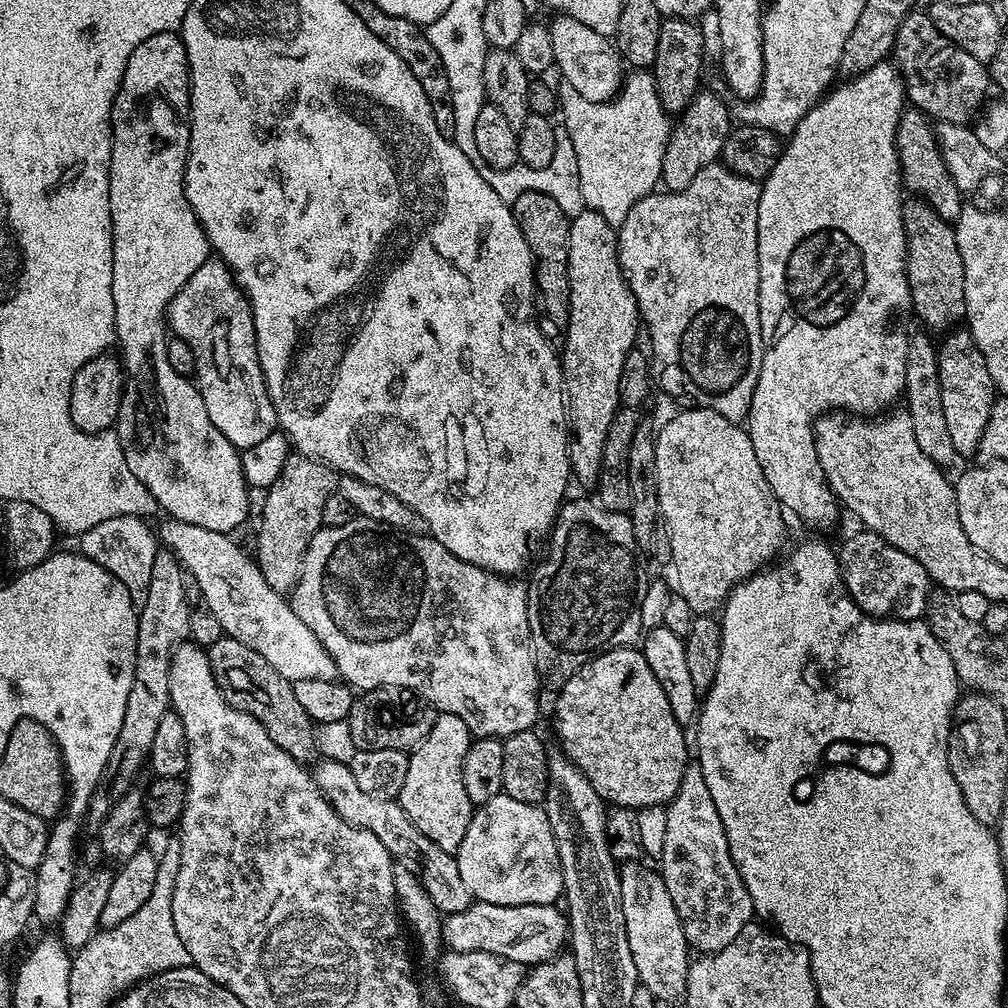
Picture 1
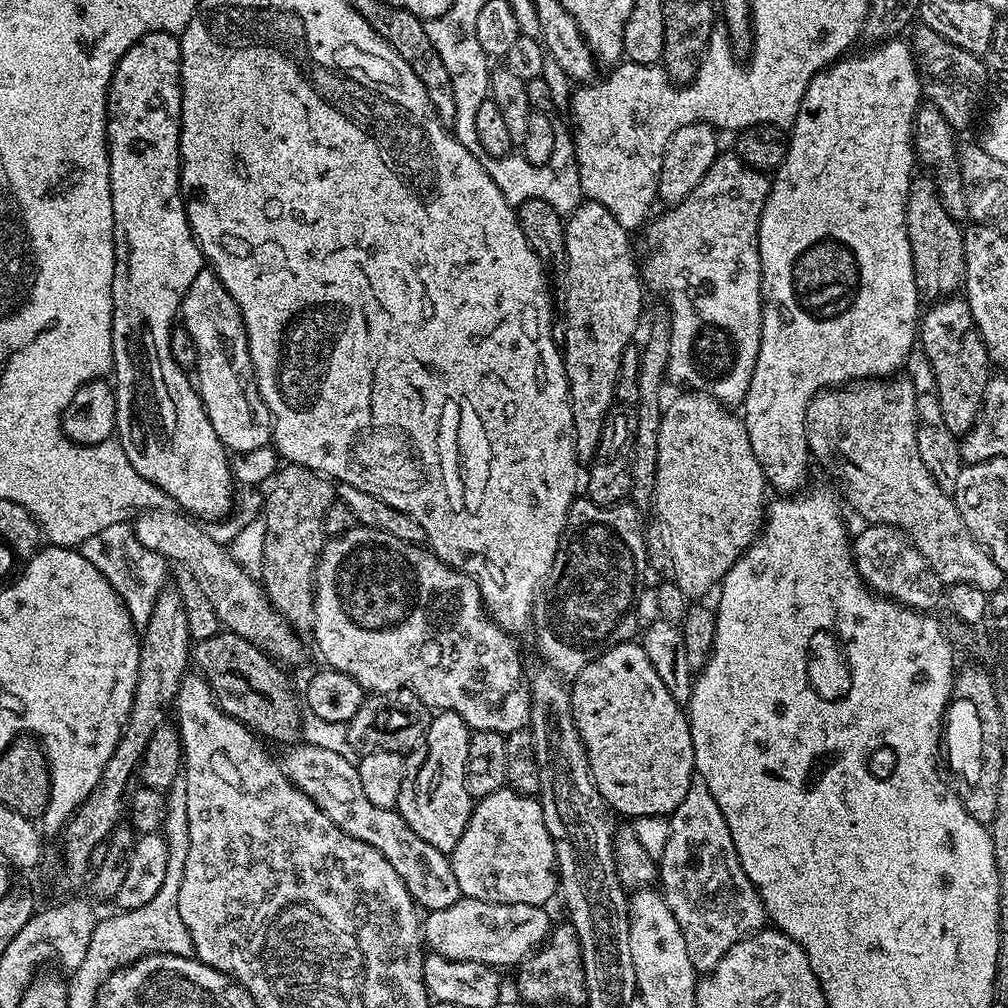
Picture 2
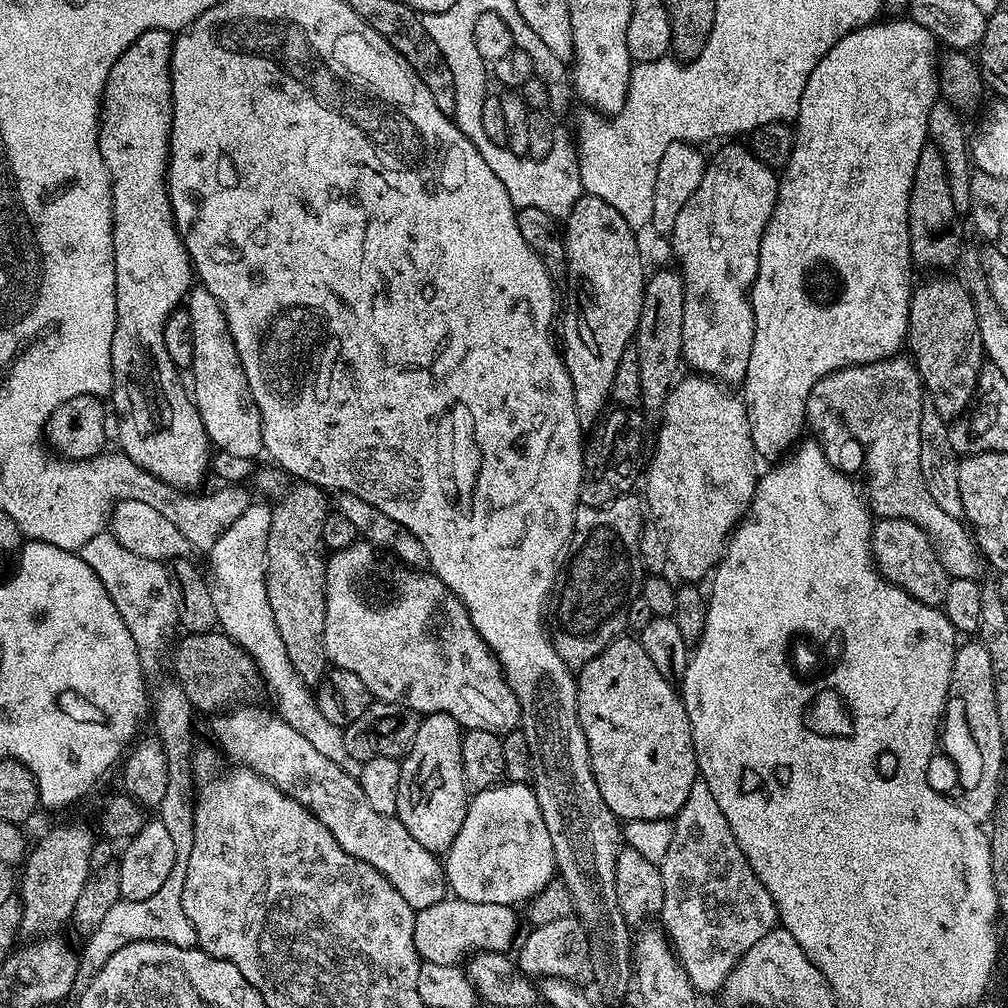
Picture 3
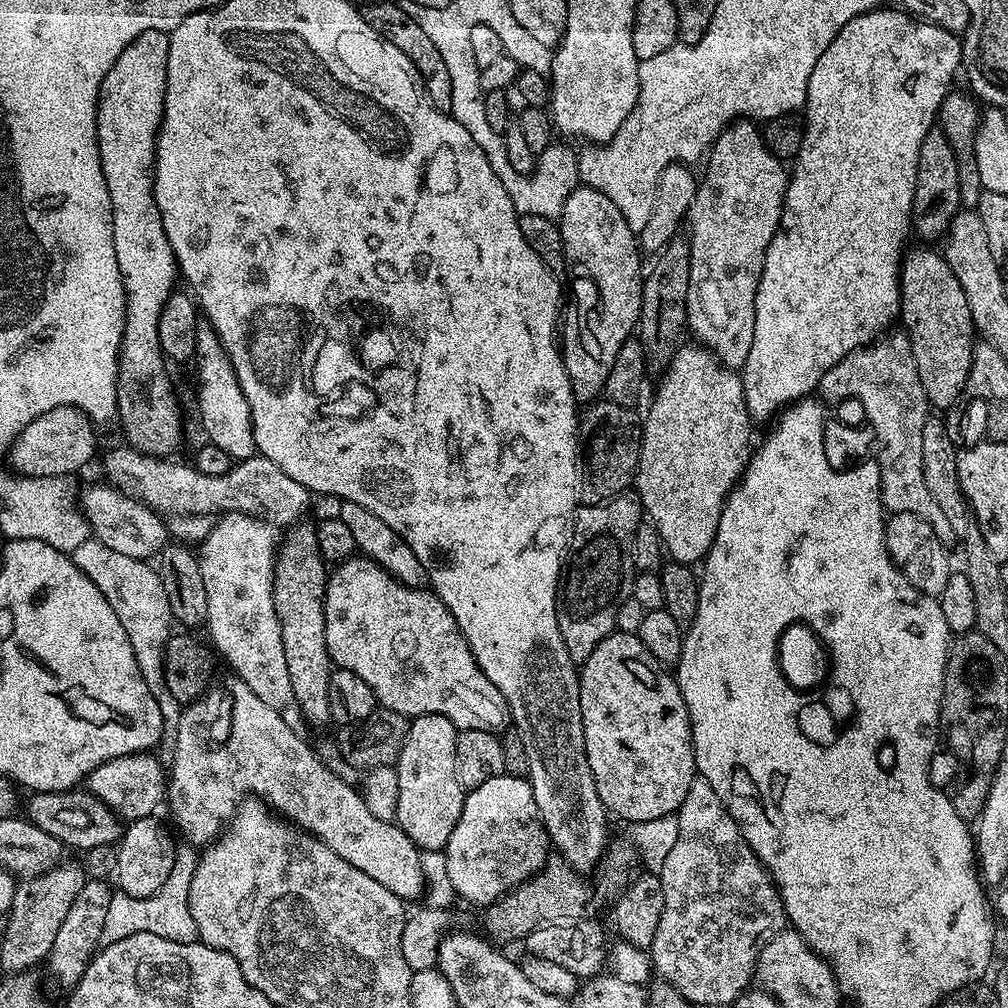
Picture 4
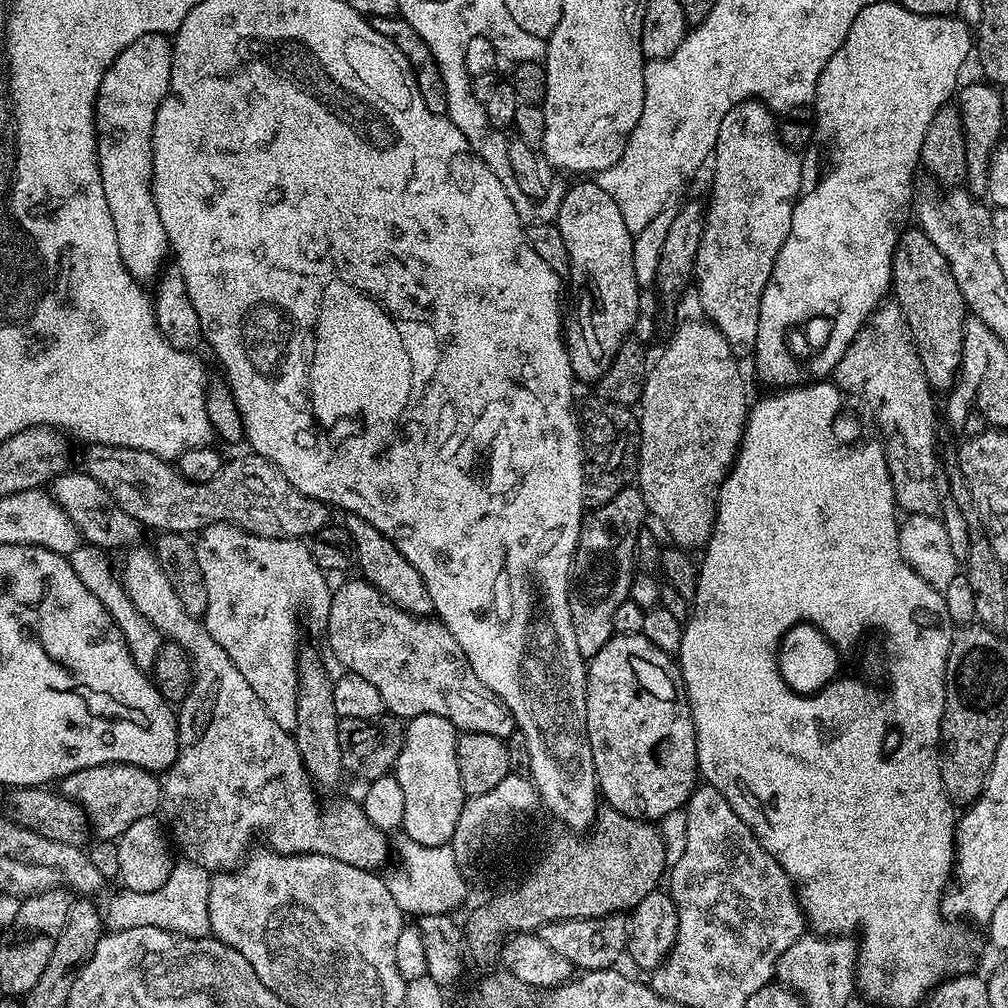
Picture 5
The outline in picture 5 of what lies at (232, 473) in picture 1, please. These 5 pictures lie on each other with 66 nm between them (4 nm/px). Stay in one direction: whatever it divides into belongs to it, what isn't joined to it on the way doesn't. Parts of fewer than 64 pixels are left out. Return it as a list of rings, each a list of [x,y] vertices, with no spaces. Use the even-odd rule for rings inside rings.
[[[165,33],[142,34],[106,70],[96,91],[96,157],[100,163],[102,190],[106,194],[106,206],[110,206],[110,218],[114,220],[114,234],[118,254],[124,268],[137,282],[155,281],[169,255],[168,239],[160,225],[156,206],[152,203],[152,131],[158,106],[168,93],[170,66],[172,65],[172,42]]]

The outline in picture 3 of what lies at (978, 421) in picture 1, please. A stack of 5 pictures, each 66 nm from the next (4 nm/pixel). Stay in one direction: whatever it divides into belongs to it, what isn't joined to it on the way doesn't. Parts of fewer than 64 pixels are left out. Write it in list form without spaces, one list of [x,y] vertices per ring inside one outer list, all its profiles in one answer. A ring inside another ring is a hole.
[[[940,274],[937,280],[924,280],[915,285],[912,289],[912,297],[910,298],[910,310],[908,311],[908,338],[906,341],[907,351],[910,353],[911,359],[914,361],[917,370],[920,371],[920,383],[926,389],[927,399],[934,406],[934,410],[945,422],[952,422],[955,416],[960,416],[968,408],[968,403],[973,403],[976,396],[976,383],[978,382],[978,374],[980,373],[980,367],[986,362],[984,355],[984,343],[980,337],[980,331],[978,330],[978,318],[976,317],[976,306],[972,298],[972,293],[968,291],[967,287],[959,279],[947,280],[947,275]]]

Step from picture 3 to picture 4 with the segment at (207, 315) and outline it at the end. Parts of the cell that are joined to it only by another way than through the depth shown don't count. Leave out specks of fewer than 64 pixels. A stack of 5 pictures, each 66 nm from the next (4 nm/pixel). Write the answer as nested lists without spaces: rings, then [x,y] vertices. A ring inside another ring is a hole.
[[[207,326],[198,330],[198,346],[194,357],[196,364],[196,380],[200,385],[196,388],[196,404],[200,407],[200,424],[204,427],[207,443],[218,446],[218,450],[226,450],[233,461],[249,460],[257,455],[250,406],[246,402],[246,394],[242,394],[242,386],[238,386],[238,378],[234,374],[234,366],[216,336],[216,331]]]

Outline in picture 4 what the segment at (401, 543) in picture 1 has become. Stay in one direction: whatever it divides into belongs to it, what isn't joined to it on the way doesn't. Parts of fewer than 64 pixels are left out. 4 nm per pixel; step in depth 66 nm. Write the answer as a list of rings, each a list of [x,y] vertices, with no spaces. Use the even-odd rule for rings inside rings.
[[[357,554],[351,560],[344,560],[331,569],[328,585],[324,587],[324,617],[326,618],[326,646],[328,653],[332,655],[333,665],[336,668],[345,668],[358,674],[358,678],[362,678],[362,682],[366,682],[366,686],[370,686],[370,690],[376,695],[377,705],[381,709],[397,712],[409,718],[438,714],[450,718],[450,722],[454,722],[454,726],[458,730],[469,728],[470,730],[486,730],[500,734],[509,727],[510,713],[506,698],[502,698],[502,694],[489,682],[486,674],[482,674],[482,670],[472,657],[466,638],[460,633],[460,627],[454,622],[450,610],[446,610],[446,606],[436,597],[435,592],[427,587],[407,588],[404,584],[399,584],[385,568],[379,568],[373,560]]]

